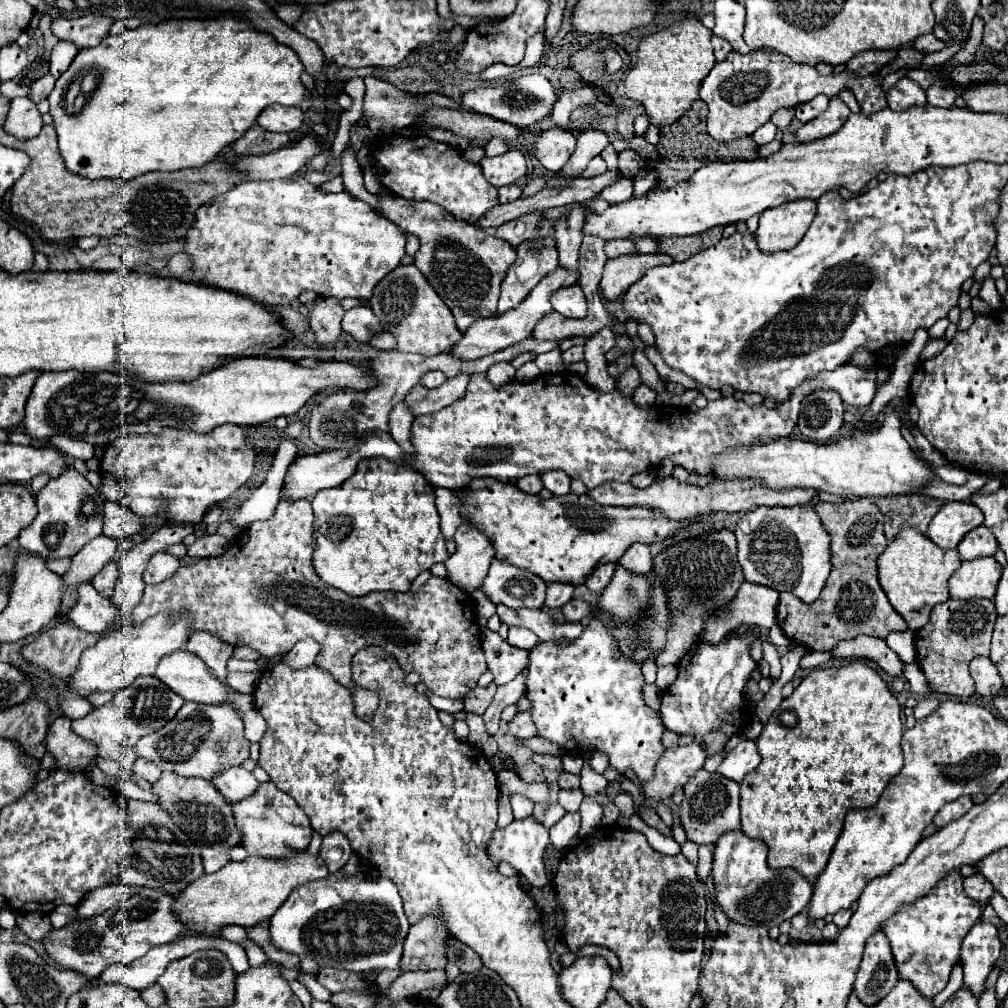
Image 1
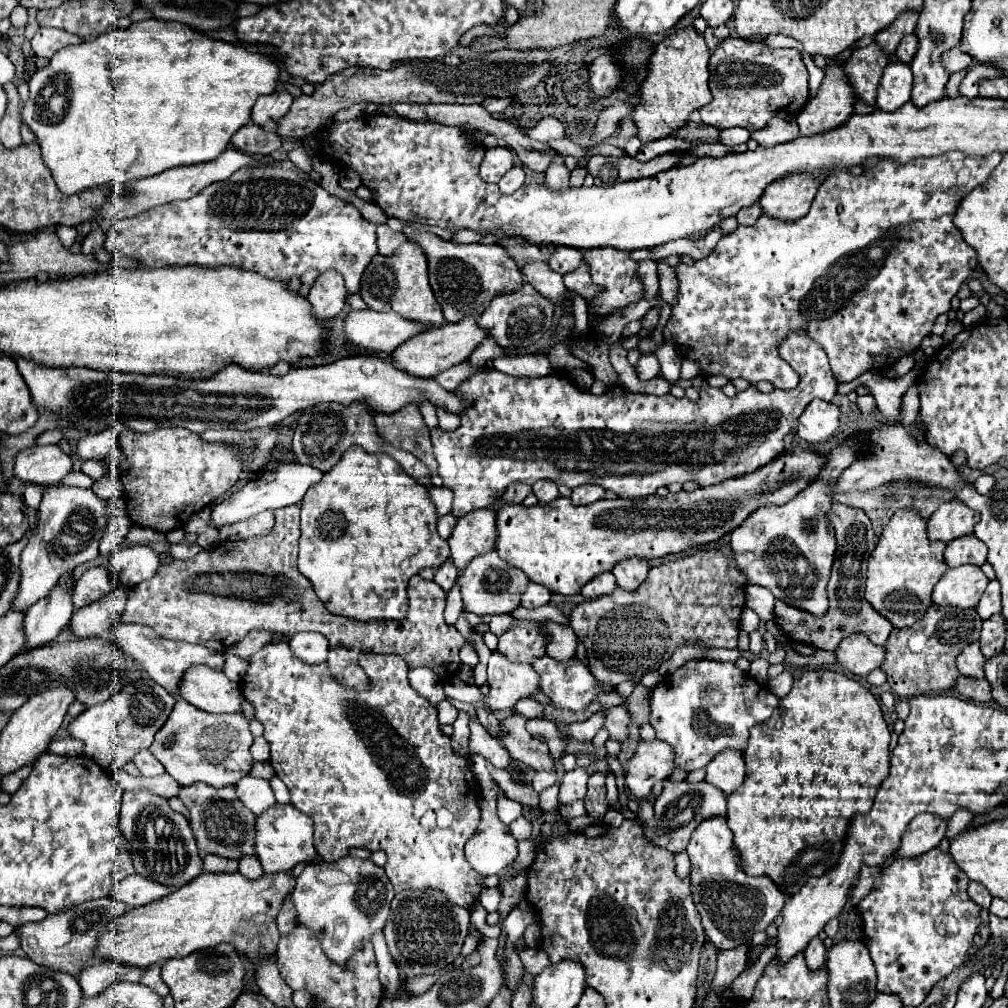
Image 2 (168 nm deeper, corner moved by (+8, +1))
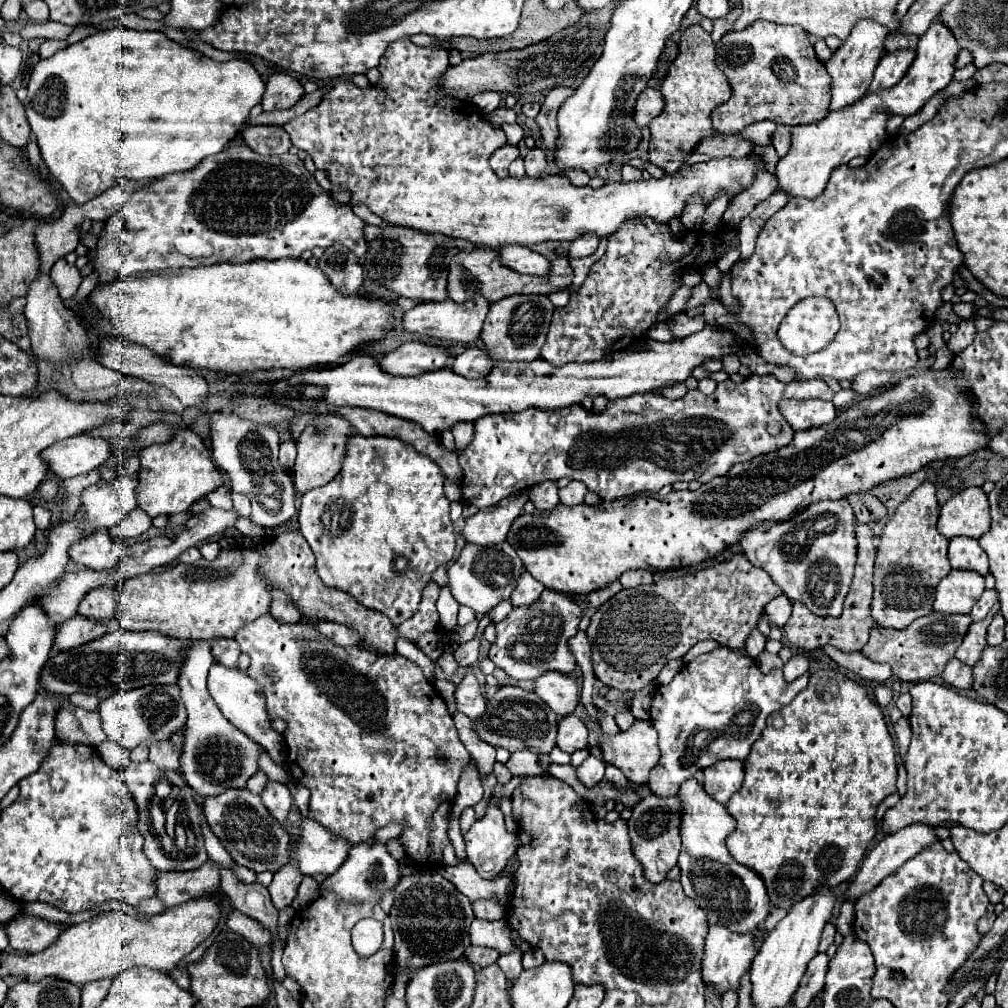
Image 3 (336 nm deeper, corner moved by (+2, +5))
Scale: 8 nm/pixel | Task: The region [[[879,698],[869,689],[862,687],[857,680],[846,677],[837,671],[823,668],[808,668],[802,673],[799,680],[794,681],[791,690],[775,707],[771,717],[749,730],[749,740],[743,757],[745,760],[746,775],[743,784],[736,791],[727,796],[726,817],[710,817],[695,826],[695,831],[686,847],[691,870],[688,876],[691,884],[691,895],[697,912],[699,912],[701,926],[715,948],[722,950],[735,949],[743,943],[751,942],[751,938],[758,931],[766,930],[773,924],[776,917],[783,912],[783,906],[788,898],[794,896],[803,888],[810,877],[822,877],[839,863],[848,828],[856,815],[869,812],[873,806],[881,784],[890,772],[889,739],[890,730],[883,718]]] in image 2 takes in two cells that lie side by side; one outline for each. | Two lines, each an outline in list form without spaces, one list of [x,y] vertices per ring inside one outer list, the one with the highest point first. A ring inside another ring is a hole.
[[[808,668],[802,673],[799,680],[794,681],[791,690],[775,707],[771,717],[749,730],[749,740],[743,757],[745,760],[746,775],[743,784],[736,791],[727,796],[726,821],[733,832],[733,850],[739,858],[739,866],[747,875],[767,876],[783,892],[787,898],[794,896],[803,888],[810,877],[822,877],[839,863],[848,828],[856,815],[869,812],[873,806],[881,784],[890,772],[889,739],[890,730],[883,718],[879,698],[875,697],[869,689],[862,687],[857,680],[846,677],[837,671],[823,668]]]
[[[710,817],[696,825],[686,852],[691,862],[688,880],[691,884],[692,900],[699,912],[706,940],[709,940],[717,950],[735,949],[743,943],[751,942],[755,933],[766,930],[776,917],[782,914],[788,898],[780,892],[777,885],[767,876],[747,875],[740,868],[738,854],[733,850],[733,832],[729,829],[726,817]]]

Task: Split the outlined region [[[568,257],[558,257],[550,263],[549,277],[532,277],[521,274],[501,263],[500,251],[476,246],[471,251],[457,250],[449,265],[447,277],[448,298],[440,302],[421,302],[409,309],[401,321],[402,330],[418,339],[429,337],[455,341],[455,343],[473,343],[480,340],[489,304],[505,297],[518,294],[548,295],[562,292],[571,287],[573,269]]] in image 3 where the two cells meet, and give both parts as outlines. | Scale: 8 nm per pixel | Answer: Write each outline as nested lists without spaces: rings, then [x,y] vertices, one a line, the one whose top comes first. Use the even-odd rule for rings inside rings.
[[[476,246],[471,251],[457,250],[456,257],[449,265],[446,290],[448,299],[460,304],[477,296],[487,299],[489,304],[518,294],[549,296],[550,293],[562,292],[563,289],[571,287],[574,278],[571,268],[568,257],[558,257],[550,263],[549,277],[532,277],[532,275],[521,274],[510,267],[503,266],[500,251]]]
[[[480,296],[461,304],[448,298],[440,302],[421,302],[405,312],[401,321],[402,330],[415,339],[429,337],[442,339],[444,342],[473,343],[481,338],[481,329],[488,310],[489,301]]]

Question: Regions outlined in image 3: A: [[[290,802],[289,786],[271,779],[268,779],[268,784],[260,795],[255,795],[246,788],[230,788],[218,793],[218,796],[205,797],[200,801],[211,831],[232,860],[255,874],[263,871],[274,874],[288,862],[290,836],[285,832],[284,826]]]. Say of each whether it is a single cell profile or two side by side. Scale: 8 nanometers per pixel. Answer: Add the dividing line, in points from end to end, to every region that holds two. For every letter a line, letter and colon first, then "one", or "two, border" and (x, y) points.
A: two, border (260, 795), (263, 806), (271, 815), (284, 824)

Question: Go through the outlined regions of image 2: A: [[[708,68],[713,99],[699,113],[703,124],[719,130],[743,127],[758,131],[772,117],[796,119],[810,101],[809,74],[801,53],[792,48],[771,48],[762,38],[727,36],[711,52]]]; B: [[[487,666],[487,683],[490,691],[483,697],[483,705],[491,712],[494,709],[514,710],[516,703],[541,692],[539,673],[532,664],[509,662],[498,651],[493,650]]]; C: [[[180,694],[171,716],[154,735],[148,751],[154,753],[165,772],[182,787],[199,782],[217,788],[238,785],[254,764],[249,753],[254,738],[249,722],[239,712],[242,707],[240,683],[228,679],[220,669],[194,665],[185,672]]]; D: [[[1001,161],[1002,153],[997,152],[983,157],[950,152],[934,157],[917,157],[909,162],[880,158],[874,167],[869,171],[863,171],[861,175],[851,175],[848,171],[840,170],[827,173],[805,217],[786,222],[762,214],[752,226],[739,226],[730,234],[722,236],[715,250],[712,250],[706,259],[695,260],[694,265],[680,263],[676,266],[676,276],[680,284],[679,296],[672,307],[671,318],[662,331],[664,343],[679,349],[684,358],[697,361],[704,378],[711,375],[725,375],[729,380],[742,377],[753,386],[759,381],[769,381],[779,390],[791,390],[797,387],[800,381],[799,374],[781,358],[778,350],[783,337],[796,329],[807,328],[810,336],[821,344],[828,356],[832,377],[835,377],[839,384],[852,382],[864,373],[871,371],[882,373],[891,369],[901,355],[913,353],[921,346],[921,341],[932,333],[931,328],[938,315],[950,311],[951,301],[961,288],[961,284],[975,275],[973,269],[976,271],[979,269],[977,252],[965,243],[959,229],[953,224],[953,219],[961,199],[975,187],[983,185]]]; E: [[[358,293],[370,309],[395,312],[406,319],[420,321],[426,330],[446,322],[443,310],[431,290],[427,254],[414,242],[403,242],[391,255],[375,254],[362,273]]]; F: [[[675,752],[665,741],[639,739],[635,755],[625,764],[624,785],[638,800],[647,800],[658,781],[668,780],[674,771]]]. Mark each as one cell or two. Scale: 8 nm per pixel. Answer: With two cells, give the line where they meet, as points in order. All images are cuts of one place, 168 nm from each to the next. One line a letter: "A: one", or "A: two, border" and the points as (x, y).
A: one
B: one
C: two, border (181, 698), (211, 713), (238, 712)
D: one
E: one
F: one

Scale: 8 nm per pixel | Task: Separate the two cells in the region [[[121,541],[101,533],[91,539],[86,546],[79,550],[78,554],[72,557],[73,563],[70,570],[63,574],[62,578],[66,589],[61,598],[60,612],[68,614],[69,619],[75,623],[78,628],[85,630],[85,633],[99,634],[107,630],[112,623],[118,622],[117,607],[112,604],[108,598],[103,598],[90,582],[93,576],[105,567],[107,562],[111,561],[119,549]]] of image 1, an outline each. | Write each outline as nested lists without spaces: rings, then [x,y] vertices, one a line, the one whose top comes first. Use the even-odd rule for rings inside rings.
[[[101,533],[91,539],[86,546],[72,557],[70,570],[62,578],[66,589],[61,598],[60,612],[70,613],[74,606],[74,588],[83,581],[92,580],[93,576],[111,561],[119,549],[121,541]]]
[[[83,581],[74,588],[74,606],[69,619],[85,633],[99,634],[112,623],[118,622],[117,607],[108,598],[103,598],[90,581]]]

